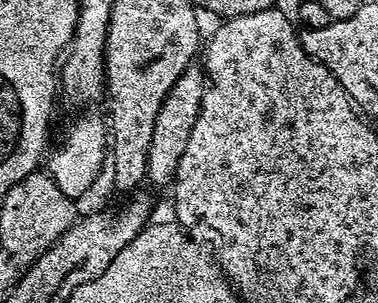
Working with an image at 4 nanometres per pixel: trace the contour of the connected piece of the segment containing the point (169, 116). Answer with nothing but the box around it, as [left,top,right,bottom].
[147,65,206,186]

